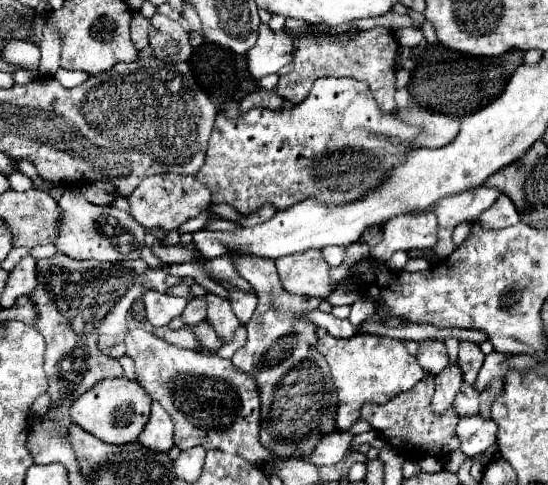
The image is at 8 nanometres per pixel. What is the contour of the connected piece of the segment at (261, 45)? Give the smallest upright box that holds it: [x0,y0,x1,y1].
[247,23,295,81]

